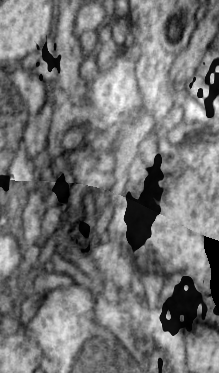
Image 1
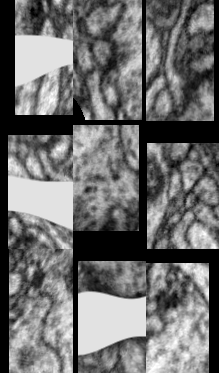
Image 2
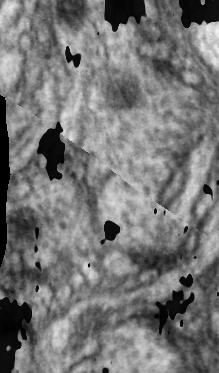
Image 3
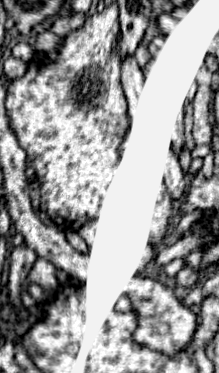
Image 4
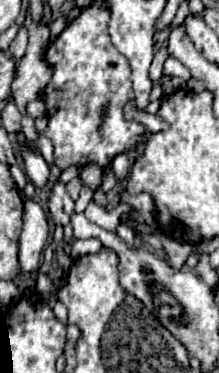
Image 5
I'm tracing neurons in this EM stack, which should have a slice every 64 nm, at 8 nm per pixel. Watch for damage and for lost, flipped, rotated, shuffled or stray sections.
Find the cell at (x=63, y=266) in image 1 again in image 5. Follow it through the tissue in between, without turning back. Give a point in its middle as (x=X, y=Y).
(x=140, y=271)

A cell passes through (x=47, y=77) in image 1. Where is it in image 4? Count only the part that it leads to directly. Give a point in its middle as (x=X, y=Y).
(x=13, y=68)

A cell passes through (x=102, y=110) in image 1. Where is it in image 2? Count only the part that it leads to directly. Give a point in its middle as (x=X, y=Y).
(x=82, y=150)

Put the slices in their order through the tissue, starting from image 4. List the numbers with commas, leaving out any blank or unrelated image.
4, 3, 2, 5, 1

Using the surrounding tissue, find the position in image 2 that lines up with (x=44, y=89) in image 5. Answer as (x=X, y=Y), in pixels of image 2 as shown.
(x=120, y=29)

